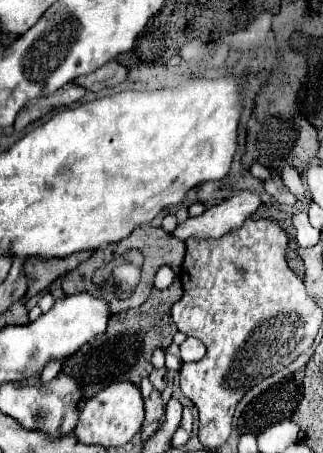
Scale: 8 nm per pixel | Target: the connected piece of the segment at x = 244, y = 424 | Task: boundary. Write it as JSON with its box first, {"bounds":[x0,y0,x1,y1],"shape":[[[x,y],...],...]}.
{"bounds":[237,363,305,435],"shape":[[[305,363],[295,369],[295,371],[287,371],[287,367],[271,377],[267,377],[265,381],[261,381],[259,385],[255,385],[251,391],[245,393],[245,397],[239,403],[239,419],[237,419],[237,429],[239,433],[255,433],[259,435],[261,431],[265,431],[267,427],[283,421],[283,419],[291,419],[291,415],[295,413],[299,401],[303,399],[303,389],[301,389],[301,381],[303,381],[303,371],[305,371]]]}

